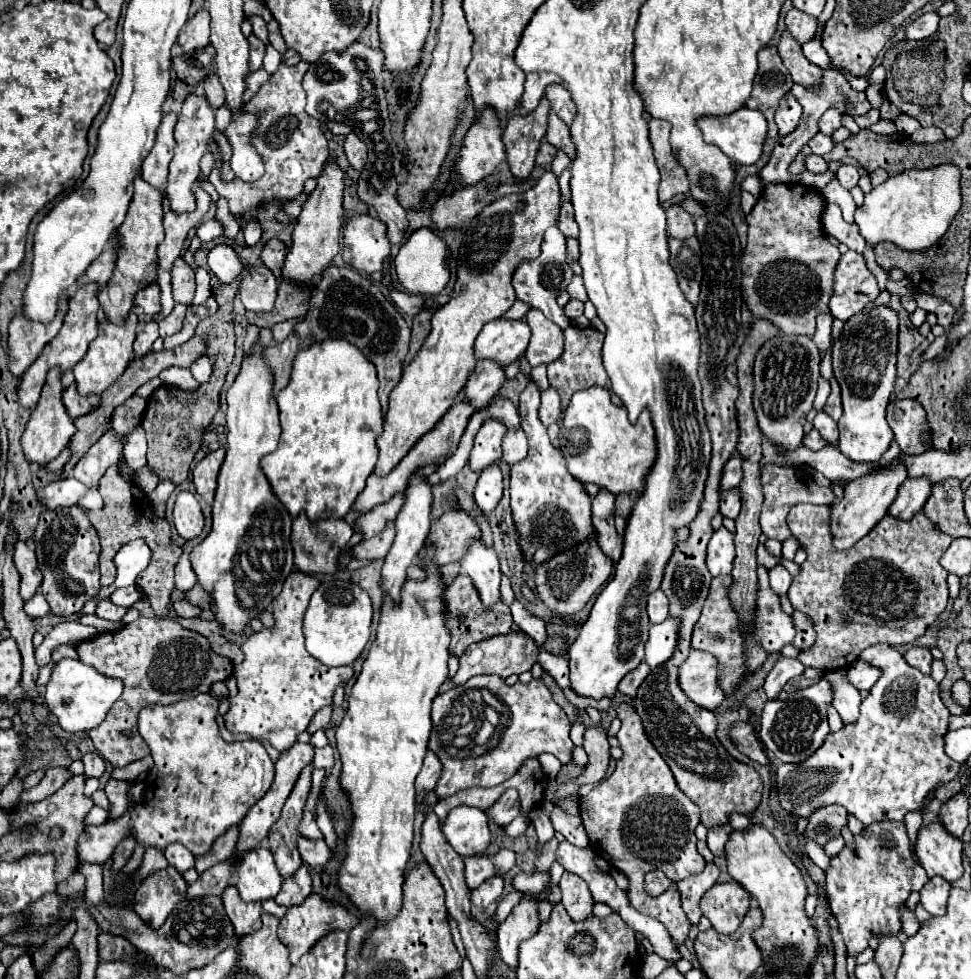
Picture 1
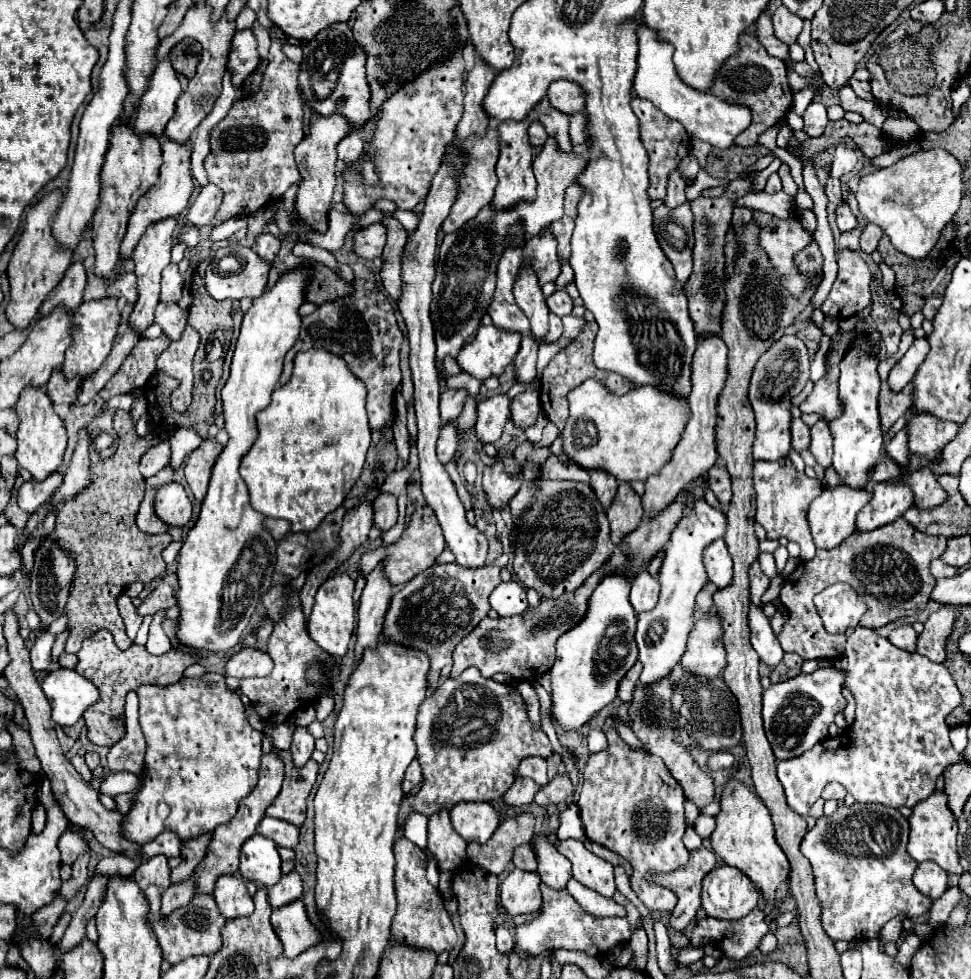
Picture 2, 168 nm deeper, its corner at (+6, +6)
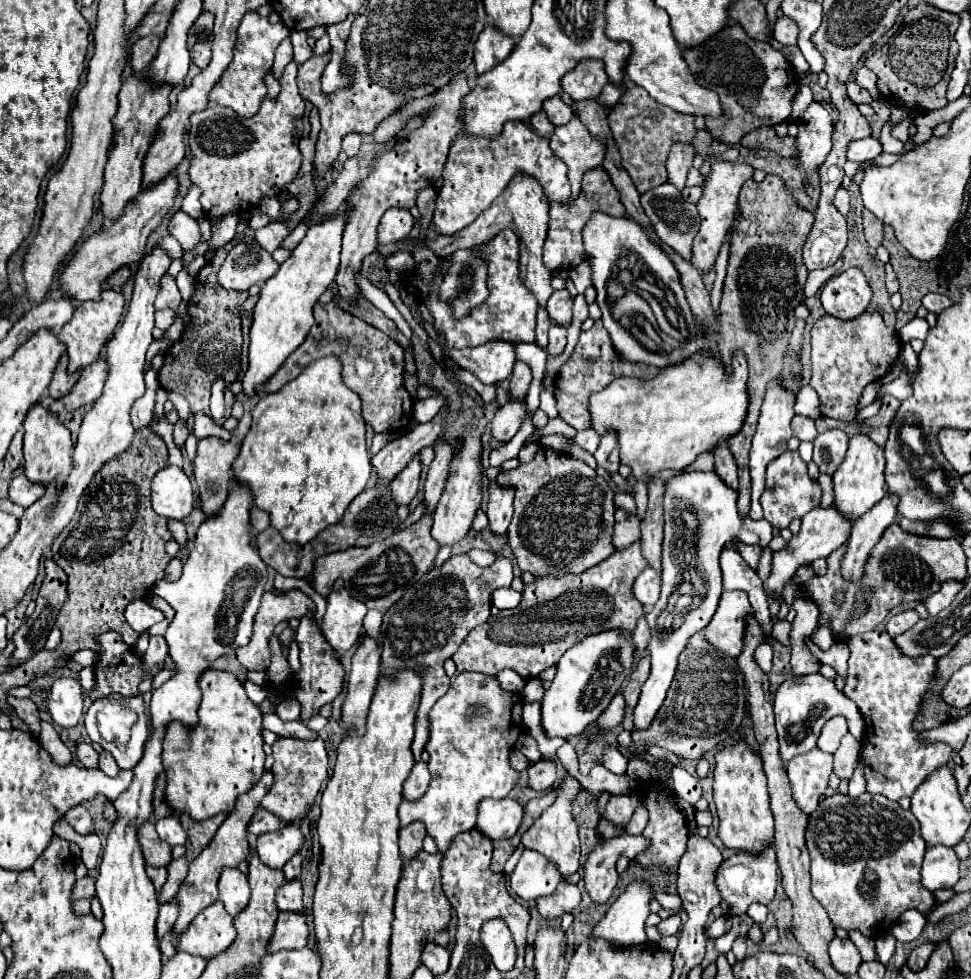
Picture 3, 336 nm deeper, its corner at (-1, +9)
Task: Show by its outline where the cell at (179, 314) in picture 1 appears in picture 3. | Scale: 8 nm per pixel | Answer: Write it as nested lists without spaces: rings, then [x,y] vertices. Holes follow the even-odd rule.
[[[170,308],[158,310],[155,312],[155,326],[159,327],[161,331],[167,331],[167,327],[173,325],[175,317],[177,317],[177,311],[175,310]]]

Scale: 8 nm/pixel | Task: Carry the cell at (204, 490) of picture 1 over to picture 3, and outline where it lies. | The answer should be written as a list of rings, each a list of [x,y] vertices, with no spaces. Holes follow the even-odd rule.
[[[205,437],[197,445],[195,457],[195,481],[199,487],[199,497],[205,515],[219,511],[227,497],[231,465],[239,453],[233,441],[223,441],[219,437]]]

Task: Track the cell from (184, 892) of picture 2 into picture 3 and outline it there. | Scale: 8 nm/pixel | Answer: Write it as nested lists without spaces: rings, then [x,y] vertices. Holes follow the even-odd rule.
[[[177,899],[167,901],[165,905],[161,905],[159,917],[157,917],[157,937],[159,939],[165,939],[165,937],[171,935],[171,931],[175,927],[175,921],[177,921],[177,915],[179,915]]]

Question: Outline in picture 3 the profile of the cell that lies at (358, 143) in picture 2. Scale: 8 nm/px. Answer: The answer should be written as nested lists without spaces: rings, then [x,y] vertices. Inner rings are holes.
[[[349,133],[343,139],[343,151],[347,153],[347,157],[355,157],[355,153],[359,151],[359,147],[361,147],[361,135],[359,133]]]

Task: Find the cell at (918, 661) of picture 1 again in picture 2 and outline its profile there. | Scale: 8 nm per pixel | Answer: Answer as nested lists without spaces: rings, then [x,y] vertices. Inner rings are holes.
[[[902,624],[902,626],[898,626],[898,628],[894,628],[890,634],[888,634],[888,640],[894,644],[894,646],[898,646],[898,648],[902,648],[902,650],[906,650],[906,652],[914,652],[916,650],[916,632],[914,632],[914,628],[910,626],[910,624]]]

